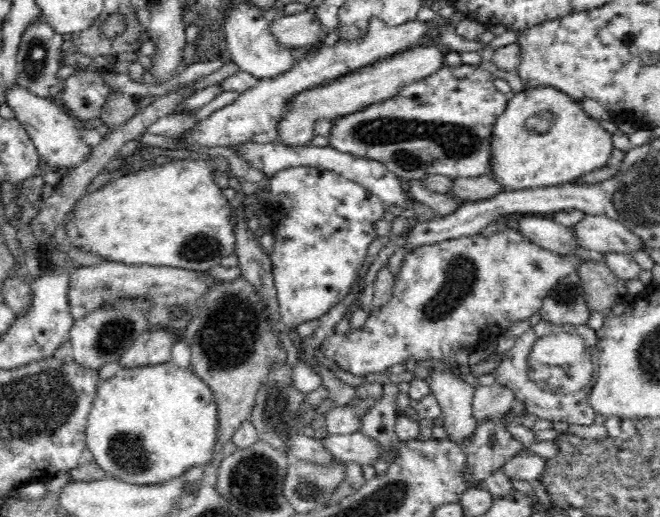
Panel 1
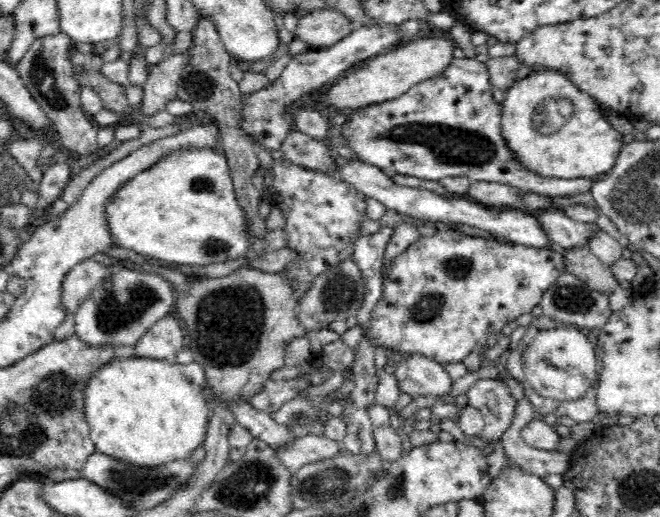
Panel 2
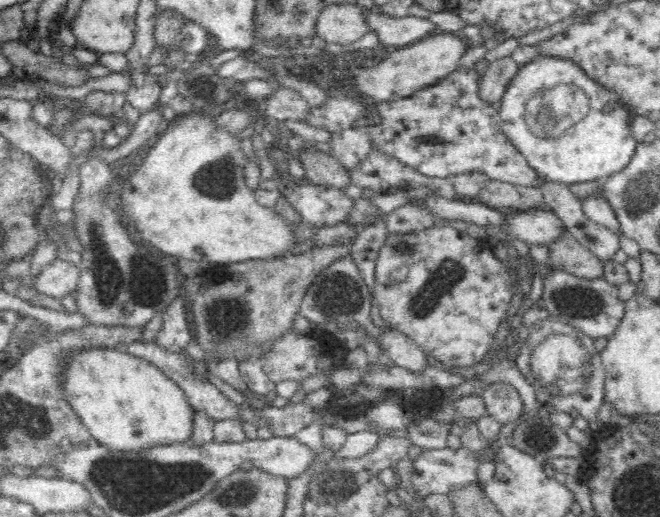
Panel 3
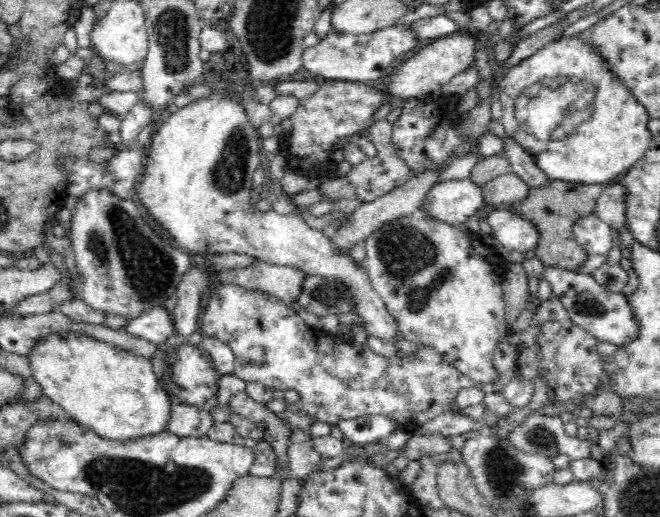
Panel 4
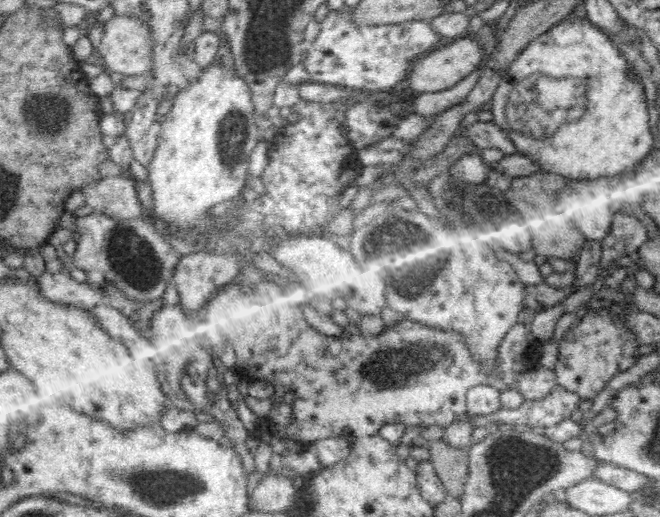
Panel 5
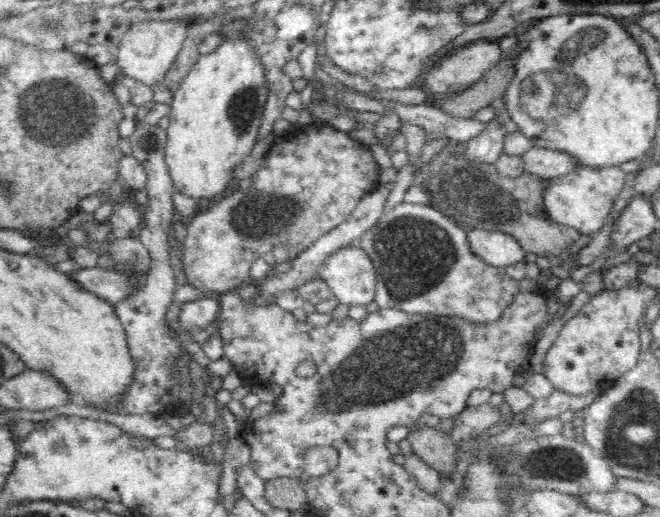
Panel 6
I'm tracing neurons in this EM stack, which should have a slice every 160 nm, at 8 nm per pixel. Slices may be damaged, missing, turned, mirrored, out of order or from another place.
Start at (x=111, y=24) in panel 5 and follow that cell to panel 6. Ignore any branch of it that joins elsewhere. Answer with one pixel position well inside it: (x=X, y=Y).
(x=148, y=50)

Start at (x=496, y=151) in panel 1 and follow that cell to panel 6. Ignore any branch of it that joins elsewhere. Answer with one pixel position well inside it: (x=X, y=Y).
(x=582, y=87)

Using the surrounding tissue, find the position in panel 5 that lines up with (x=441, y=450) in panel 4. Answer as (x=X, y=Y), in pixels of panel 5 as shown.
(x=447, y=448)

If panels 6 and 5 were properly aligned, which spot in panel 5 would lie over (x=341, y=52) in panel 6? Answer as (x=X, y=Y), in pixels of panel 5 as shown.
(x=335, y=54)

